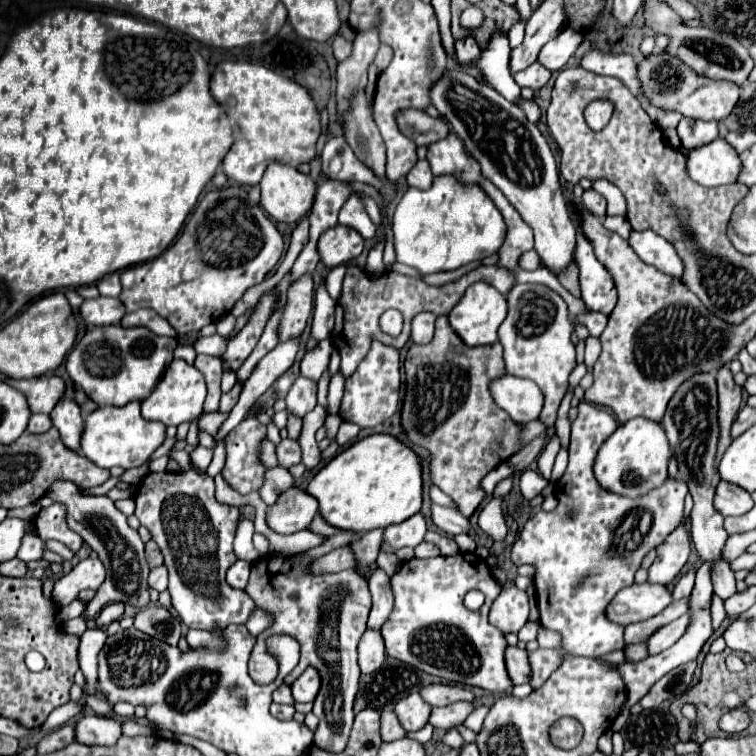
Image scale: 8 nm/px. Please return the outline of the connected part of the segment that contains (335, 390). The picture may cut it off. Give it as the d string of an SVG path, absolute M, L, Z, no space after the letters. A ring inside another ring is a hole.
M337 373L331 383L329 383L329 413L337 413L339 411L339 405L341 405L341 395L343 395L343 383L345 379L341 377L341 373Z

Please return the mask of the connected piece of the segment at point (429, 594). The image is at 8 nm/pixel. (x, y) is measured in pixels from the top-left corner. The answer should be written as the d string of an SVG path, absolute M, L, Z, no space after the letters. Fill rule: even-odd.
M457 553L451 557L439 555L433 559L415 557L411 561L405 561L399 573L391 577L391 587L395 595L395 607L385 621L385 629L381 629L389 655L447 681L481 687L491 693L507 693L509 689L513 689L513 681L509 679L509 673L505 673L505 635L487 621L487 613L501 593L501 587L497 585L493 571L485 563L485 559L477 557L475 553ZM471 589L485 593L485 605L479 611L469 611L463 605L463 597Z

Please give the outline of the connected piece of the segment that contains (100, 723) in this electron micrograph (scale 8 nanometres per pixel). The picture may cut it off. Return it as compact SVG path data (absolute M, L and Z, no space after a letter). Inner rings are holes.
M85 715L77 721L77 741L83 745L113 745L121 737L121 721L117 717Z

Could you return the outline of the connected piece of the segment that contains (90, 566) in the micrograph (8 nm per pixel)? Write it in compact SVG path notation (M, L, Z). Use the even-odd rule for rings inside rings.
M87 557L79 561L71 573L63 575L55 581L55 589L52 592L52 599L58 607L69 605L79 592L87 589L99 589L105 581L105 567L99 559Z

